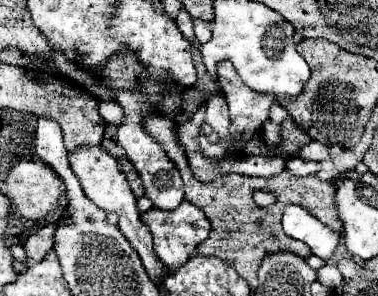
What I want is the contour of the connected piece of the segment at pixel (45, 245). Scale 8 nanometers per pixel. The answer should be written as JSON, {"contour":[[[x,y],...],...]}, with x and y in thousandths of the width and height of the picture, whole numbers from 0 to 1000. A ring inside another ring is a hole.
{"contour":[[[146,753],[119,760],[119,767],[108,767],[93,794],[82,794],[82,801],[71,807],[71,821],[61,828],[66,861],[71,861],[66,902],[82,902],[82,895],[103,889],[103,882],[119,868],[119,855],[140,834],[140,787],[146,787],[146,767],[151,767]]]}

